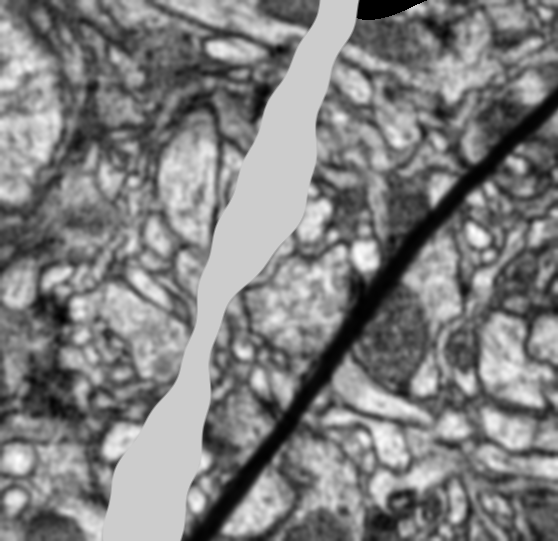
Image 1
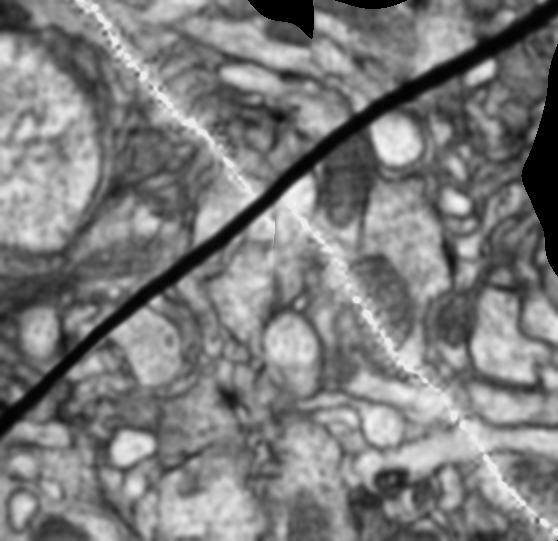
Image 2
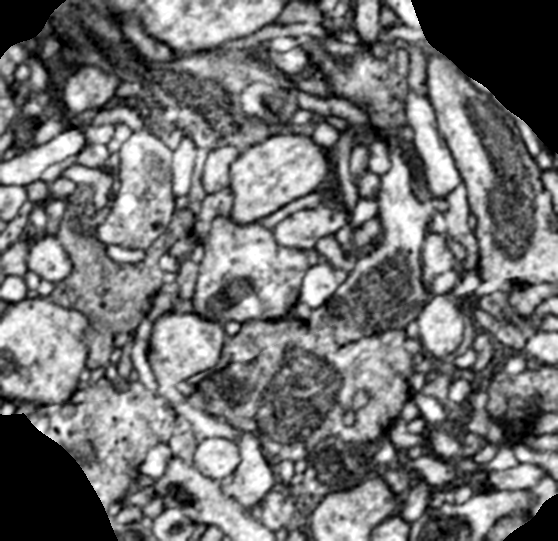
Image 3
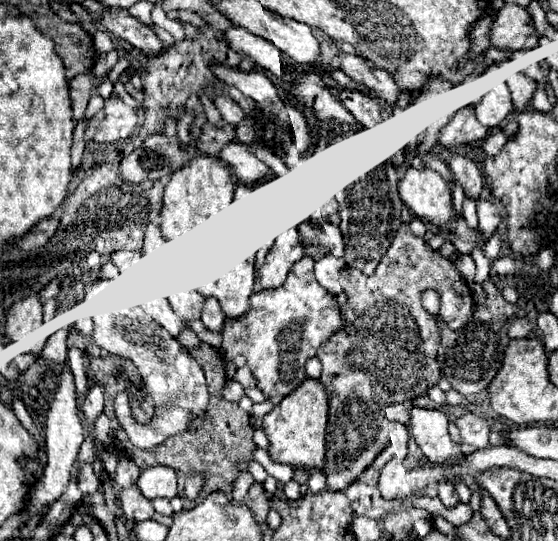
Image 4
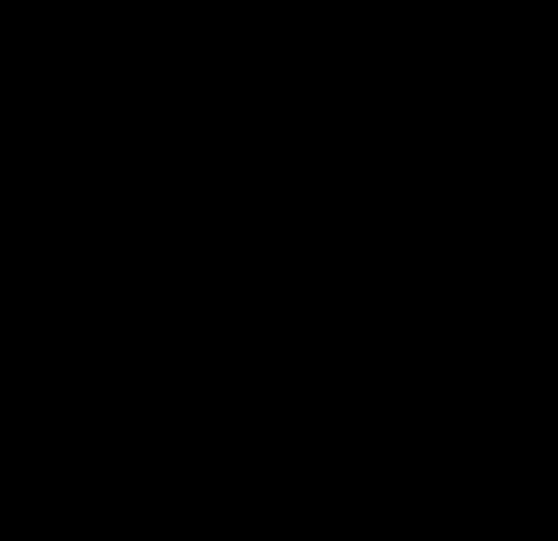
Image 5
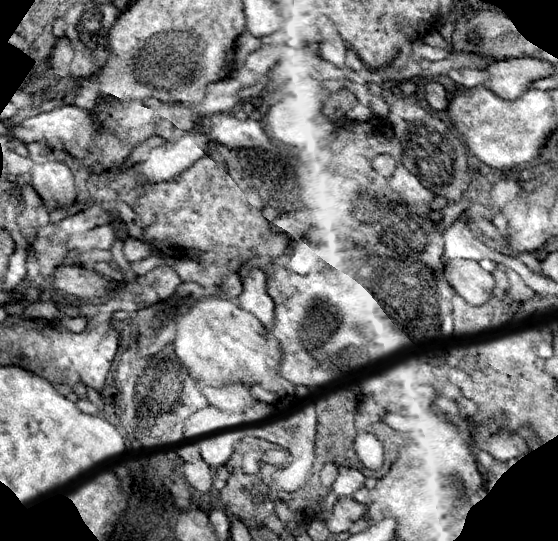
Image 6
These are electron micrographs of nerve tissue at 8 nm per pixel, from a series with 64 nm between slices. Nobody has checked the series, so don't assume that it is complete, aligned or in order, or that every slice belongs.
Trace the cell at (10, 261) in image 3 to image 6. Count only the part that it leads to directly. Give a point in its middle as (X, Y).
(338, 520)

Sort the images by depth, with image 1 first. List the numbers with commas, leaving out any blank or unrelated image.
1, 2, 3, 4, 6

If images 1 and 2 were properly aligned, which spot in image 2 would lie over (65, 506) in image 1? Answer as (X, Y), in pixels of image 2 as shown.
(74, 512)

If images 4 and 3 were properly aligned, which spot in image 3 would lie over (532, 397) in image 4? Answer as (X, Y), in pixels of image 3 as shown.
(344, 538)

